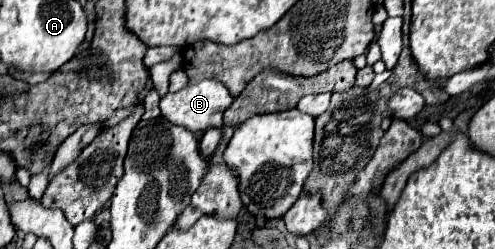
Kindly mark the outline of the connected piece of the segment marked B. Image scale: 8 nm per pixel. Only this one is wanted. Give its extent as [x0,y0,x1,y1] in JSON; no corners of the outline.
[161,80,233,132]

